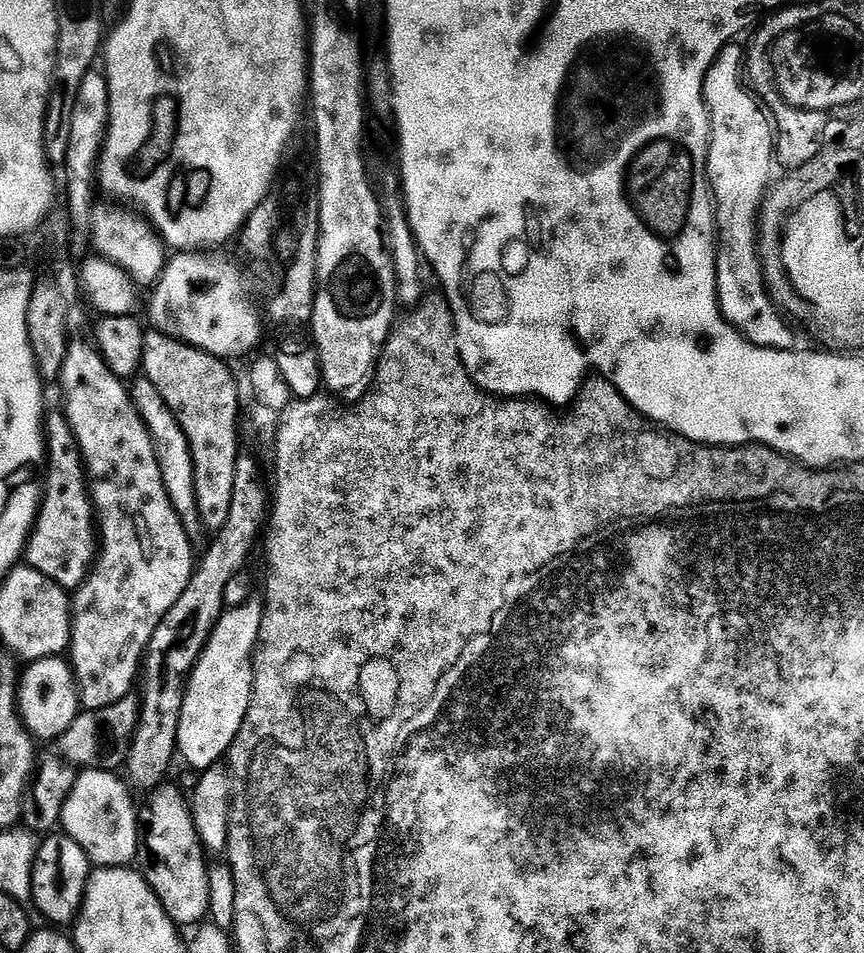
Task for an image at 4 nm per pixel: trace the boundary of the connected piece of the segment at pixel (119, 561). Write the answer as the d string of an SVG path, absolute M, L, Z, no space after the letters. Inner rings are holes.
M73 339L68 345L68 353L60 371L58 384L59 387L64 387L62 411L68 417L68 424L72 428L76 445L80 447L80 459L84 461L86 475L90 481L91 495L96 498L104 496L101 500L98 500L98 555L96 562L93 564L92 571L89 572L88 577L84 579L84 583L75 589L70 600L72 606L72 642L68 646L67 655L70 657L72 673L76 675L76 684L80 688L81 705L85 709L91 710L110 706L114 702L126 698L133 691L132 683L135 680L137 683L138 677L141 675L142 661L148 651L148 644L152 640L154 630L162 622L162 618L166 618L166 614L172 609L174 602L178 602L178 598L182 598L182 590L186 590L186 586L190 582L194 571L194 556L192 560L193 541L190 539L183 522L180 520L180 516L174 510L174 506L166 494L166 486L162 482L162 470L158 470L158 458L152 445L152 439L138 414L138 410L132 404L132 398L125 381L119 380L104 365L104 360L100 357L100 353L96 351L91 343L83 344L82 341Z

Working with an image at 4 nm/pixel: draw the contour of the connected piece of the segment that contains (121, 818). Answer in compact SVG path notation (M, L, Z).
M103 768L81 771L66 798L59 821L63 835L78 842L89 861L101 868L131 865L140 851L142 829L138 823L138 804L136 808L129 785L123 779L120 781L116 774Z

